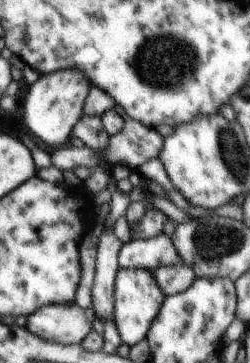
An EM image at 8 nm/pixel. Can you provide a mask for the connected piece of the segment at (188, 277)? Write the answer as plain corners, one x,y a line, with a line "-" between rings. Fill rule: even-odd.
184,264
161,266
152,271
152,276
154,276
158,288
166,295
175,295
179,292
184,292
196,280
196,274
192,272
192,268

